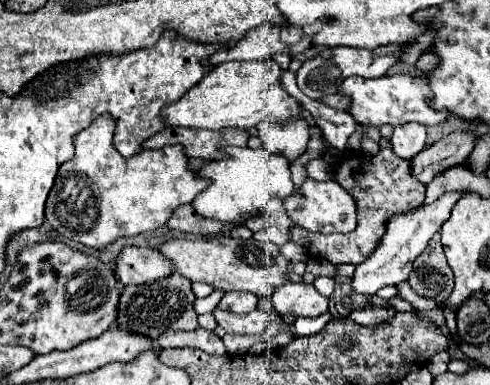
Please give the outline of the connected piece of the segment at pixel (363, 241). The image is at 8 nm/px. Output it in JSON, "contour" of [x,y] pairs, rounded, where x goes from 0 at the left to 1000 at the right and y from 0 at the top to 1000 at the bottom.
{"contour":[[[778,356],[773,366],[773,397],[761,408],[745,403],[704,403],[692,413],[688,429],[688,460],[684,460],[704,496],[716,501],[716,512],[729,527],[729,595],[708,605],[708,610],[663,610],[663,605],[635,605],[614,590],[594,590],[594,626],[614,636],[631,668],[643,673],[667,673],[680,688],[696,683],[716,683],[733,688],[765,636],[773,631],[782,600],[786,600],[786,574],[806,558],[835,548],[835,538],[851,538],[867,522],[867,481],[839,455],[839,413],[818,413],[802,397],[798,361]]]}

